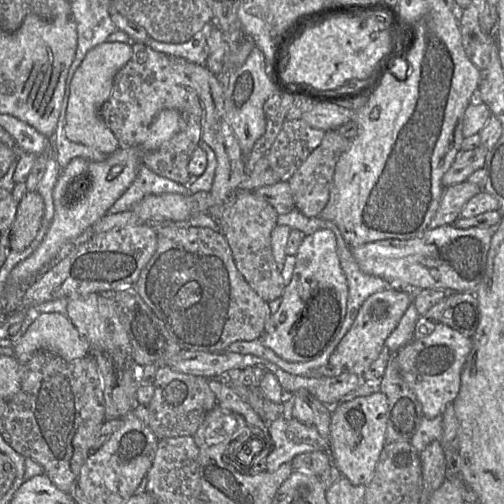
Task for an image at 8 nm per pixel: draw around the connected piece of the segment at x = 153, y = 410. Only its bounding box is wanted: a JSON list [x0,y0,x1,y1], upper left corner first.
[147,365,217,440]

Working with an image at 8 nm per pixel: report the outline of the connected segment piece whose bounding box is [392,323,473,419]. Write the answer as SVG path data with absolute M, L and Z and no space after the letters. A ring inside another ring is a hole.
M438 323L434 331L422 339L413 339L396 353L400 373L422 405L424 417L433 419L442 415L446 406L457 397L461 386L461 373L472 349L472 339L451 327Z

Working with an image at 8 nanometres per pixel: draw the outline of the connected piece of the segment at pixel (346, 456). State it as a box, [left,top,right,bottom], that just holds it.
[329,390,387,485]

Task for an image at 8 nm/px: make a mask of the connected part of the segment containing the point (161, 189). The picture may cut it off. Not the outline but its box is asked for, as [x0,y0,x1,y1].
[108,164,189,214]

